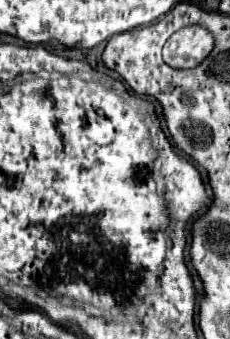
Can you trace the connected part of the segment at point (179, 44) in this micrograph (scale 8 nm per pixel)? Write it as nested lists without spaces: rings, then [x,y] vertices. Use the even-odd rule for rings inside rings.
[[[188,26],[174,32],[164,44],[164,62],[172,68],[196,68],[206,56],[210,56],[214,46],[212,34],[206,26]]]

